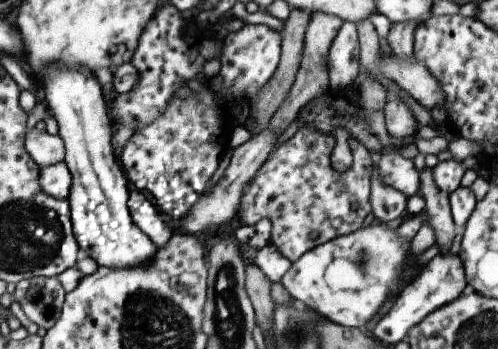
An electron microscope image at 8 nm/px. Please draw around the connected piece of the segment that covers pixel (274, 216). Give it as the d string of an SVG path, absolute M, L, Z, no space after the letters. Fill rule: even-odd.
M299 122L293 136L269 153L255 176L241 190L238 204L241 220L251 226L257 220L267 218L272 224L268 242L291 263L315 246L337 236L353 234L361 228L365 216L371 213L369 178L373 162L370 152L349 137L347 146L352 156L351 166L345 172L335 172L329 160L334 146L335 138L331 133L321 134ZM311 232L316 234L314 239L309 239Z

